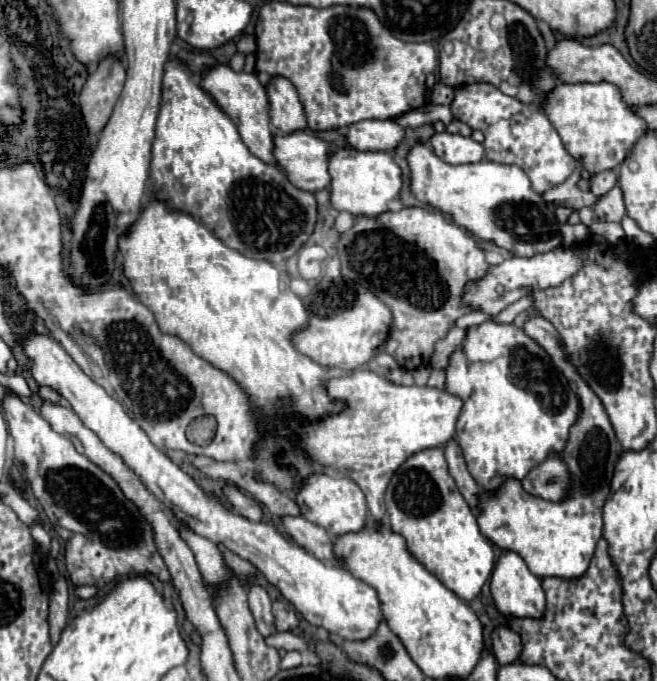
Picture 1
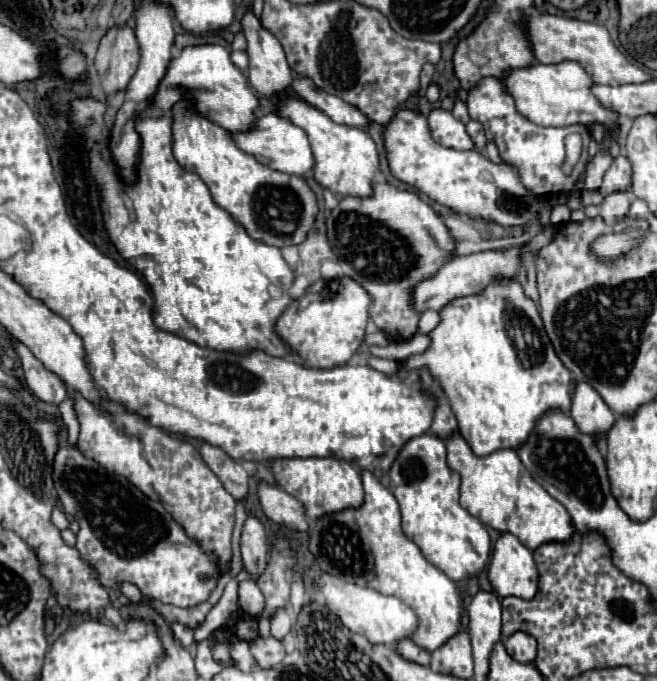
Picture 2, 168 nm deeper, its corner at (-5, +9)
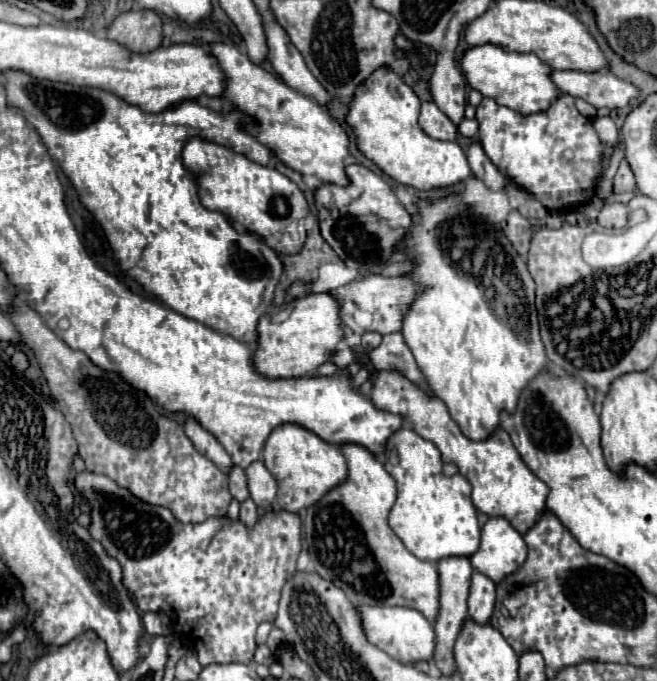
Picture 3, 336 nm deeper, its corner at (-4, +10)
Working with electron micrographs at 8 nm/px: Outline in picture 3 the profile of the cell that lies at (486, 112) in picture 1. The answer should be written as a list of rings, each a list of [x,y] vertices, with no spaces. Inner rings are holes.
[[[561,94],[543,114],[529,116],[501,106],[493,98],[483,98],[477,106],[477,122],[479,142],[487,158],[503,170],[503,176],[535,196],[547,210],[571,210],[593,198],[593,190],[605,162],[605,146],[601,144],[591,118],[583,116],[575,108],[569,94]],[[567,148],[577,152],[573,162],[561,160],[561,152]],[[571,194],[575,194],[575,206],[563,206]]]

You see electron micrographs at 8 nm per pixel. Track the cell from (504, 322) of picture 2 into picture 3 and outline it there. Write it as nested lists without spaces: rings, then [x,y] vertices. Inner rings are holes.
[[[449,194],[449,196],[437,198],[437,200],[429,200],[429,204],[425,208],[417,206],[417,216],[419,216],[417,222],[411,224],[411,230],[403,238],[401,248],[403,248],[403,254],[405,254],[405,262],[413,264],[413,268],[407,272],[407,276],[419,286],[419,294],[417,294],[417,298],[413,300],[413,304],[409,306],[409,310],[403,316],[401,334],[403,334],[405,344],[413,352],[413,358],[415,358],[419,370],[423,372],[429,388],[433,390],[435,396],[439,396],[447,404],[449,414],[451,414],[451,418],[455,418],[455,422],[459,424],[461,432],[467,438],[471,438],[471,440],[485,440],[499,426],[499,412],[501,410],[515,412],[515,406],[517,406],[517,400],[519,400],[519,392],[527,386],[529,380],[533,380],[549,364],[549,360],[545,356],[545,348],[543,348],[541,336],[539,336],[537,310],[535,310],[535,282],[533,282],[533,278],[531,278],[531,274],[527,270],[525,258],[517,254],[517,250],[511,246],[511,242],[507,240],[507,236],[503,234],[503,230],[499,226],[491,224],[489,220],[481,218],[479,214],[471,212],[471,208],[463,202],[463,196]]]

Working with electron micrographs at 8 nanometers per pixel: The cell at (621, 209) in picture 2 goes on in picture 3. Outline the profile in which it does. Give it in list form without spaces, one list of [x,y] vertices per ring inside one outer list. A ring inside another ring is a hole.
[[[609,202],[601,208],[597,222],[603,228],[625,228],[627,224],[627,216],[629,216],[629,208],[621,202]]]

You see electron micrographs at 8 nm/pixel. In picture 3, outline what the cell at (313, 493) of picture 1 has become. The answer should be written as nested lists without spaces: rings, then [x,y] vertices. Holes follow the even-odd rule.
[[[283,424],[277,426],[265,446],[263,458],[267,470],[277,480],[277,504],[287,512],[299,512],[315,504],[327,490],[341,484],[347,478],[347,462],[339,446],[321,440],[311,430],[299,424]]]

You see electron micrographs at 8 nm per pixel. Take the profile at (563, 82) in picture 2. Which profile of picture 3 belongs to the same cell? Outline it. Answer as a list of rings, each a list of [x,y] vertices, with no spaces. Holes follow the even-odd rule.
[[[481,44],[469,48],[463,54],[459,68],[473,90],[521,114],[545,112],[549,108],[549,102],[553,102],[559,96],[557,86],[549,78],[551,68],[543,64],[535,54],[515,54],[503,50],[503,46],[497,44]]]

